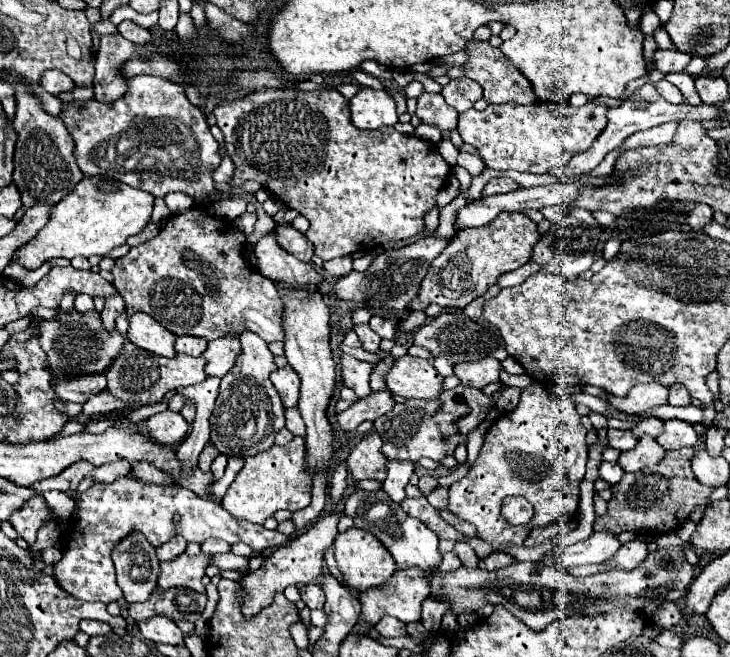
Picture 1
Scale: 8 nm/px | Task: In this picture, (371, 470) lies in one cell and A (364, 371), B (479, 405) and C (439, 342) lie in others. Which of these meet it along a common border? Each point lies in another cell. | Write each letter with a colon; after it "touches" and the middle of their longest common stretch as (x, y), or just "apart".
A: apart
B: touches (382, 444)
C: apart

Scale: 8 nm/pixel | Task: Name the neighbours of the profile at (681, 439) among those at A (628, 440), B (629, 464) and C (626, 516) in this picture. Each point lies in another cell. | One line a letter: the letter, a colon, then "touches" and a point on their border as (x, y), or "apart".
A: apart
B: touches (660, 444)
C: touches (680, 448)

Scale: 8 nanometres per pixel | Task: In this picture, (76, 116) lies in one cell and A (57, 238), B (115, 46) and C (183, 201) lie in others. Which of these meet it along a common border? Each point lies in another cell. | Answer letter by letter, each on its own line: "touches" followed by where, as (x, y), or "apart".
A: touches (122, 182)
B: touches (116, 100)
C: touches (182, 192)

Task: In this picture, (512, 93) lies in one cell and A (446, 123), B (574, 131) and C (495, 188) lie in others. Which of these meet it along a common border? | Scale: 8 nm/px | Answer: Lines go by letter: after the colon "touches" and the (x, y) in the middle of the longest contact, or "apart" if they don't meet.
A: apart
B: touches (515, 102)
C: apart

